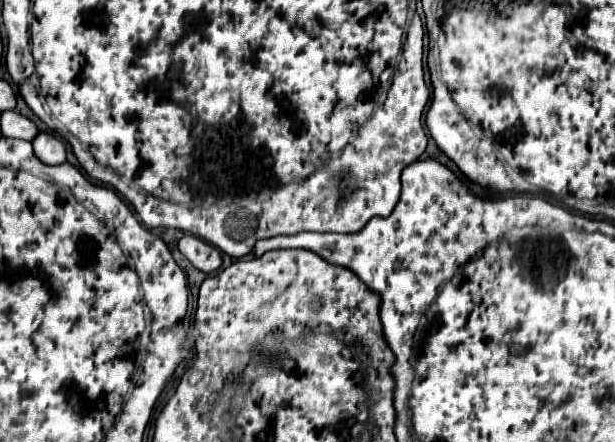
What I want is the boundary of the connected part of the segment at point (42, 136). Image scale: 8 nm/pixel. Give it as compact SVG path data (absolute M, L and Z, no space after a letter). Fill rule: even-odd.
M39 133L33 141L33 149L35 155L49 165L61 165L67 161L67 149L63 145L63 141L59 141L57 137L49 135L49 133Z

